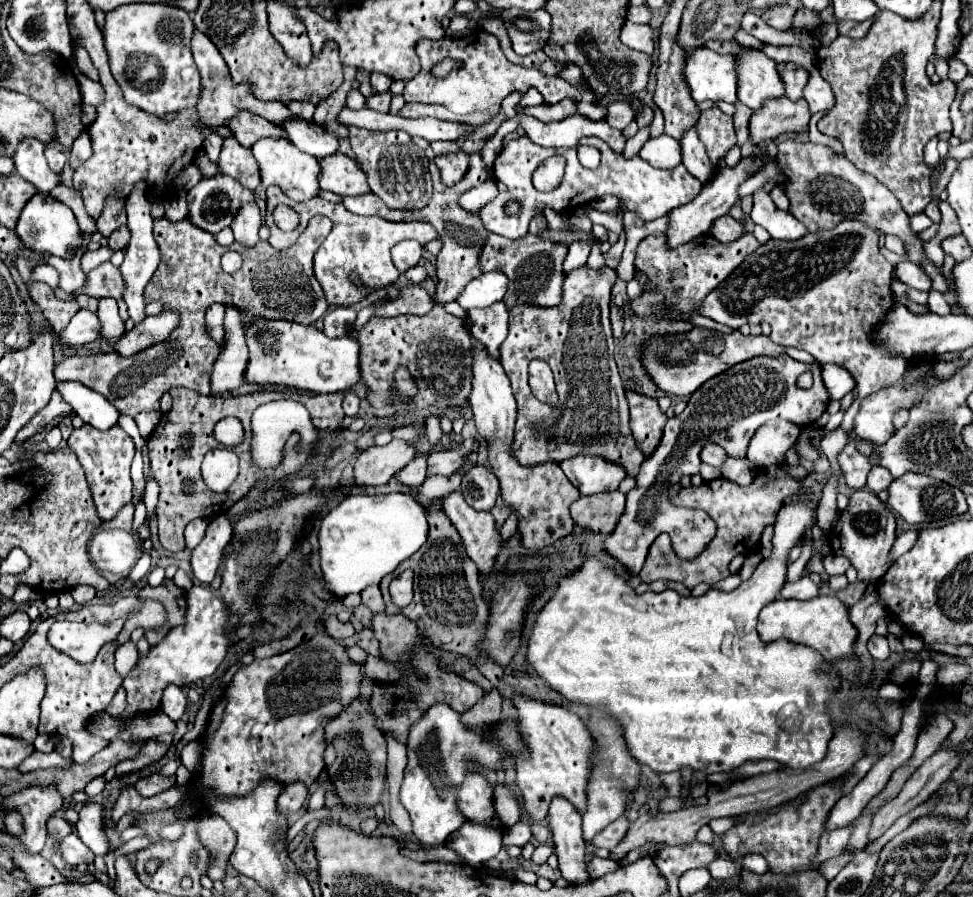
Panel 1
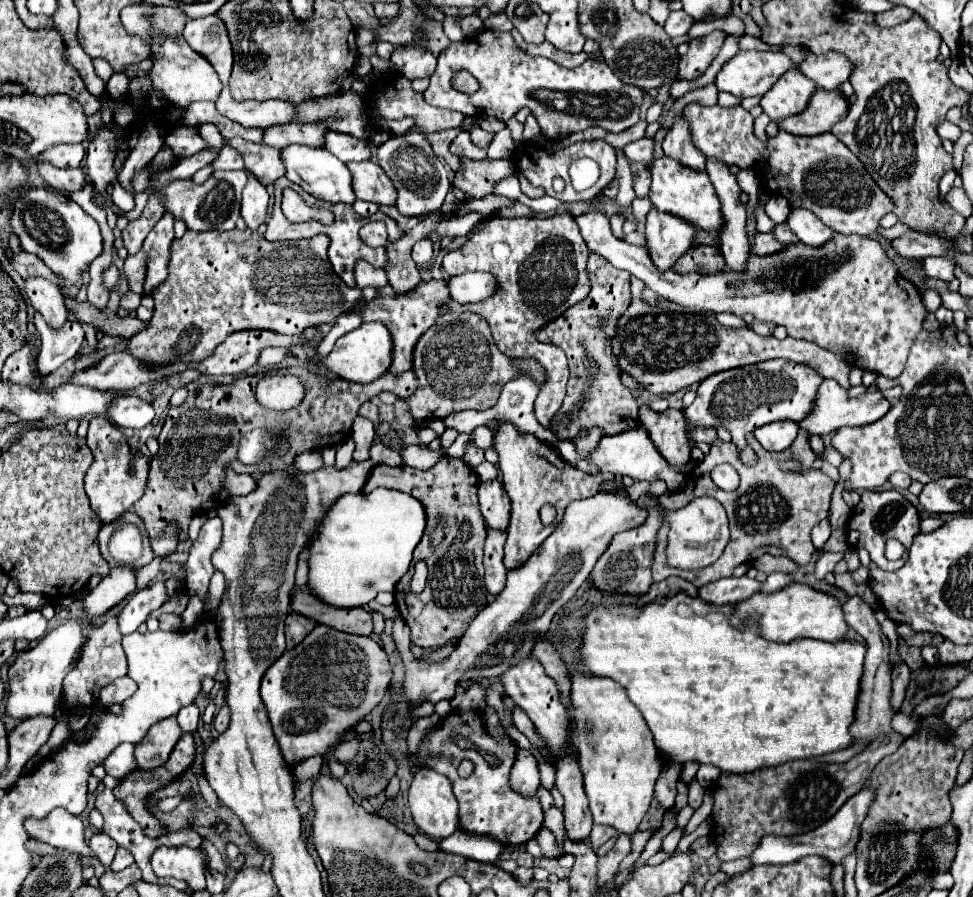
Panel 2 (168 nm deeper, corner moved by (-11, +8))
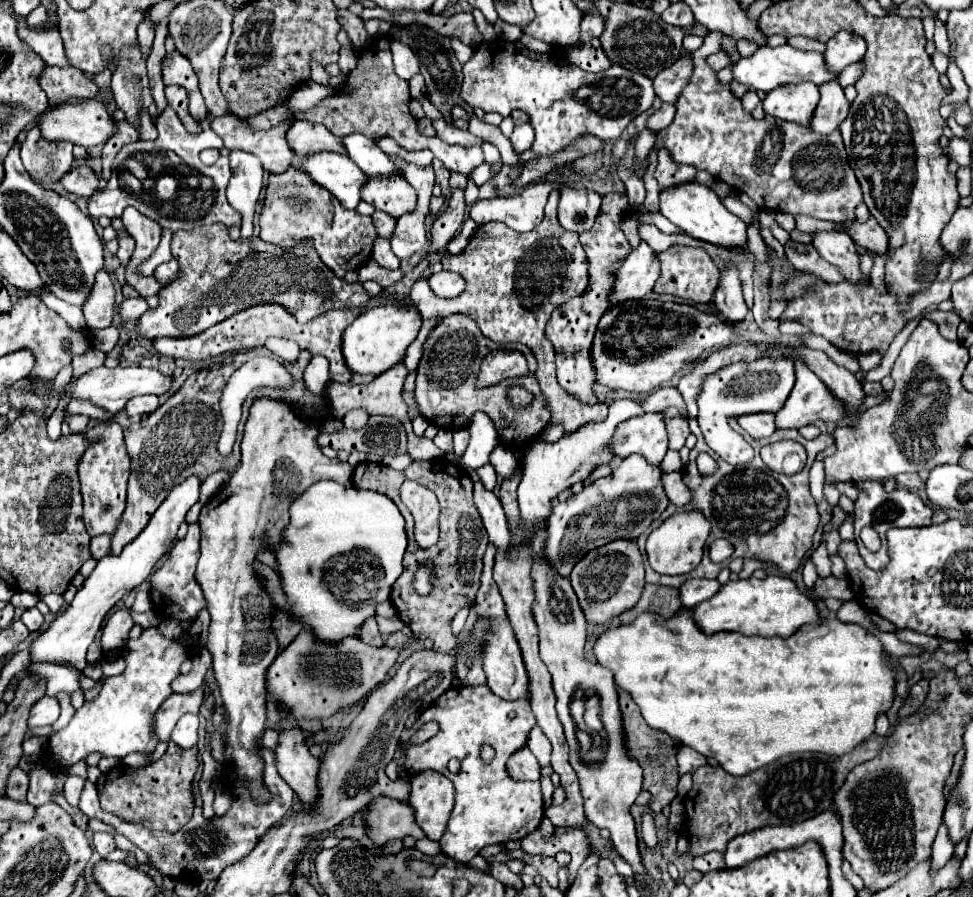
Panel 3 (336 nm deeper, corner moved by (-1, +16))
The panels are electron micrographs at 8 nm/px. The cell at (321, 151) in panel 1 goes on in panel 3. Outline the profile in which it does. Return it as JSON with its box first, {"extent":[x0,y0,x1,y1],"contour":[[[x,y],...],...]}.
{"extent":[343,134,401,178],"contour":[[[351,134],[343,138],[349,158],[369,176],[369,178],[389,178],[401,176],[399,166],[377,146],[375,140],[365,138],[363,134]]]}

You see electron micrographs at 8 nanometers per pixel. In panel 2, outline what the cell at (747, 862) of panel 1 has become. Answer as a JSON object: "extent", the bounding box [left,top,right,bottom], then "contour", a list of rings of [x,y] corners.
{"extent":[751,786,875,864],"contour":[[[863,786],[863,792],[851,796],[851,800],[847,800],[847,804],[831,820],[827,820],[827,824],[815,828],[815,832],[807,832],[799,836],[763,836],[763,840],[751,854],[753,864],[793,864],[813,854],[827,858],[831,864],[839,864],[847,854],[855,850],[855,844],[859,842],[859,834],[861,834],[861,824],[867,816],[873,798],[875,798],[873,788]]]}

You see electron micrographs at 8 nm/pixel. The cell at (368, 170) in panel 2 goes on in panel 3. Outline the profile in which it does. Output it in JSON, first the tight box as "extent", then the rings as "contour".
{"extent":[361,176,417,218],"contour":[[[401,176],[369,178],[361,196],[377,210],[395,218],[401,218],[405,212],[413,212],[417,206],[417,192],[413,192],[409,182]]]}

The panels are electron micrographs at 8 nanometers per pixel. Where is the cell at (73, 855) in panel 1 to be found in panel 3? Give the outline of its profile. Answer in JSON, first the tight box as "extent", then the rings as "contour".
{"extent":[93,832,115,858],"contour":[[[95,832],[93,834],[93,848],[101,854],[101,858],[107,858],[109,852],[115,850],[115,842],[111,834],[103,834],[103,832]]]}

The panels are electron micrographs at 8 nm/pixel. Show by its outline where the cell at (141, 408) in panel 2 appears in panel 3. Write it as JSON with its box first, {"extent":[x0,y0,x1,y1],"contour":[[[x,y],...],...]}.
{"extent":[125,396,159,416],"contour":[[[137,396],[133,400],[129,400],[129,404],[125,406],[129,416],[143,416],[143,414],[151,414],[159,408],[159,398],[157,396]]]}

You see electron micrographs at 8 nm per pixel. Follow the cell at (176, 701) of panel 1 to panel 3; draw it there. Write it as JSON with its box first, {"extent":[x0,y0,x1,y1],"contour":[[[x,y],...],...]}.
{"extent":[171,714,199,748],"contour":[[[185,714],[181,720],[175,724],[171,742],[175,742],[179,748],[193,748],[197,746],[197,730],[199,730],[199,716],[197,714]]]}

